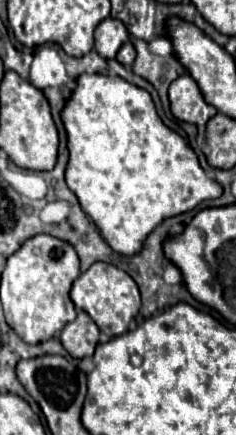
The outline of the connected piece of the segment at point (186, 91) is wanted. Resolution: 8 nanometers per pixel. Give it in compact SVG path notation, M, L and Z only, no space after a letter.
M183 74L179 76L179 80L171 82L169 104L171 104L171 114L177 120L195 126L205 126L207 120L217 114L217 110L203 100L197 82L189 74Z

